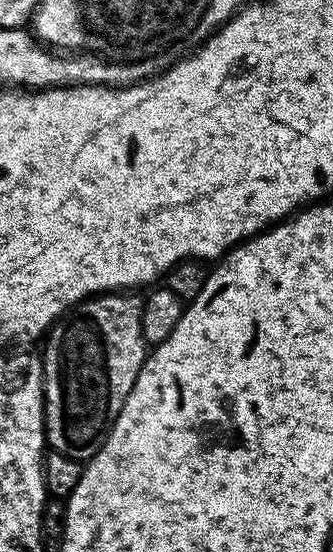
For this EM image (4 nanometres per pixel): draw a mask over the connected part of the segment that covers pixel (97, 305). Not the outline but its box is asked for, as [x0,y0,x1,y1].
[43,290,147,462]

